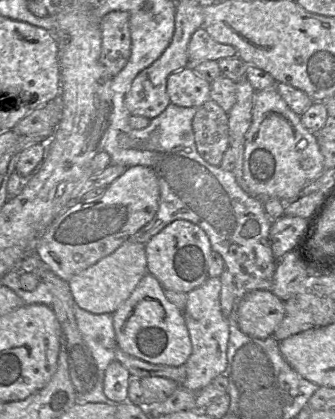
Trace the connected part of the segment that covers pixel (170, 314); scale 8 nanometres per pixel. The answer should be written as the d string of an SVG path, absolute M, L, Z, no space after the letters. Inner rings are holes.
M149 272L113 313L113 326L117 345L122 351L152 364L180 366L192 352L183 312L167 299L165 289Z

